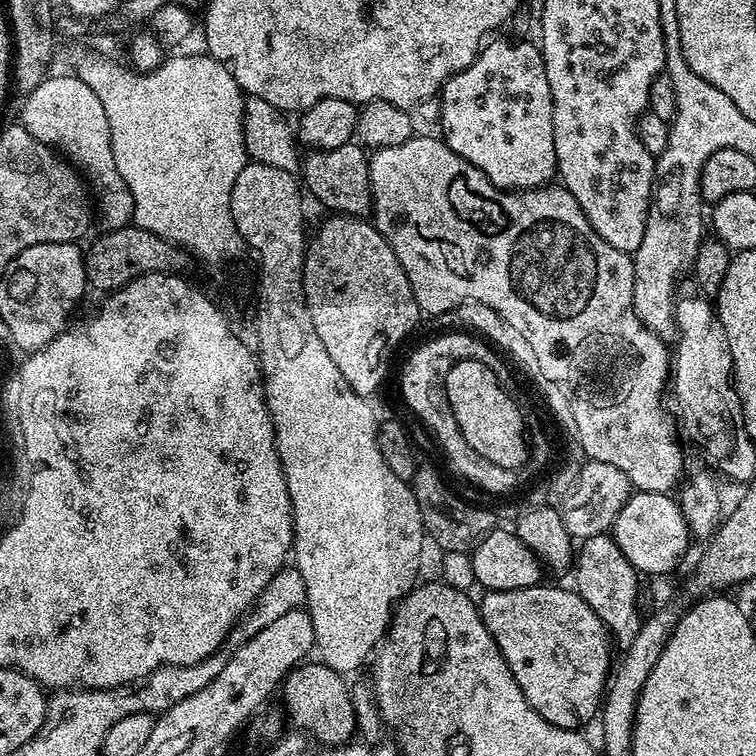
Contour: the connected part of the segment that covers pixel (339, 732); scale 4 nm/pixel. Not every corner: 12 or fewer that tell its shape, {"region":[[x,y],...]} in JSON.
{"region":[[297,664],[282,681],[292,724],[320,746],[356,732],[343,675]]}

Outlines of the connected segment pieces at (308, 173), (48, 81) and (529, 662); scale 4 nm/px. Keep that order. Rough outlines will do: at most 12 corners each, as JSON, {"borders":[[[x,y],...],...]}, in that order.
{"borders":[[[359,143],[302,160],[308,196],[332,214],[372,212],[369,157]],[[75,74],[25,95],[21,127],[79,170],[105,229],[133,223],[106,110]],[[568,588],[485,591],[480,617],[526,702],[595,721],[608,627]]]}

